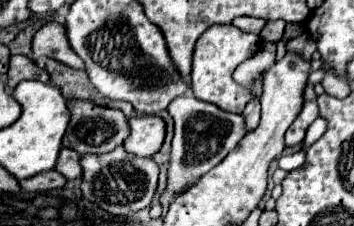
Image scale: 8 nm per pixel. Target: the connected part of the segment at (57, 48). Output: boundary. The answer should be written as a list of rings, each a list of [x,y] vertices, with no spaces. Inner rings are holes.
[[[50,21],[50,23],[46,23],[46,25],[34,35],[34,39],[32,39],[32,59],[36,61],[36,59],[42,57],[42,55],[52,57],[52,59],[56,59],[56,61],[60,61],[60,63],[64,63],[64,65],[68,65],[68,67],[72,67],[72,69],[84,69],[84,61],[82,61],[82,59],[76,55],[76,51],[68,45],[68,35],[64,33],[64,25],[62,25],[62,23]]]

